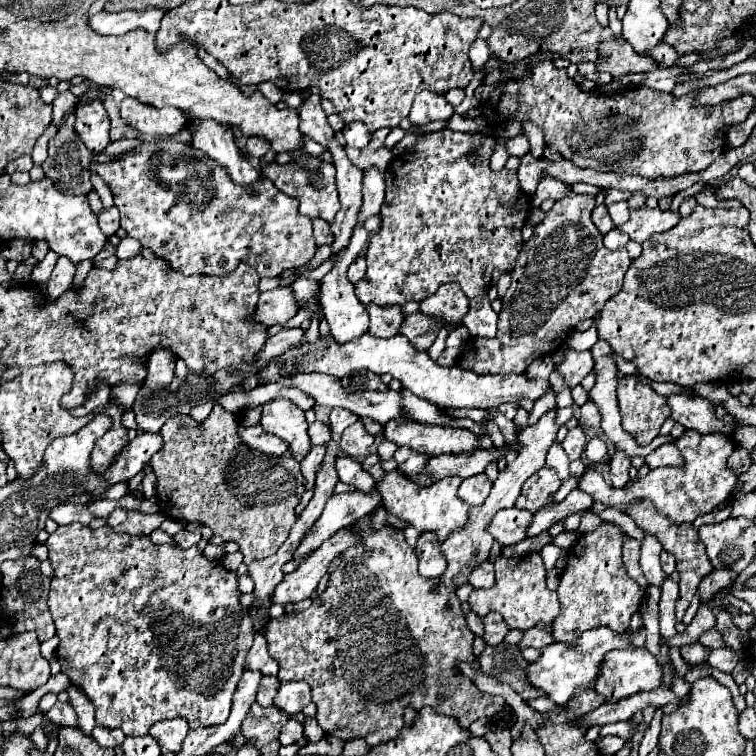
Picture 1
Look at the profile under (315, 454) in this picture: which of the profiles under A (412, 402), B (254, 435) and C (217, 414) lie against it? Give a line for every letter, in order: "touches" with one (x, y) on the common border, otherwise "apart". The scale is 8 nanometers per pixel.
A: apart
B: apart
C: touches (301, 474)

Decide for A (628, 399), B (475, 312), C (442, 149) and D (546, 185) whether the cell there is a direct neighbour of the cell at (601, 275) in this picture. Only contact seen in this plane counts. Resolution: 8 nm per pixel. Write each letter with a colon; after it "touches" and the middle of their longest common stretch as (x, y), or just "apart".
A: apart
B: touches (484, 336)
C: touches (516, 258)
D: touches (562, 197)

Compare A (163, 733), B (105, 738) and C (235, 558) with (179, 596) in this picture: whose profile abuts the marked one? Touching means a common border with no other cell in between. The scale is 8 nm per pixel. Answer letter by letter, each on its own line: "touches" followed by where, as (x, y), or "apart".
A: touches (168, 719)
B: touches (113, 728)
C: touches (225, 567)

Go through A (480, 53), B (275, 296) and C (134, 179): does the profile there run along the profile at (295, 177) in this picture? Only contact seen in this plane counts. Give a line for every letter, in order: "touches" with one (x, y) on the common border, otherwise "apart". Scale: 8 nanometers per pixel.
A: apart
B: apart
C: touches (288, 195)

